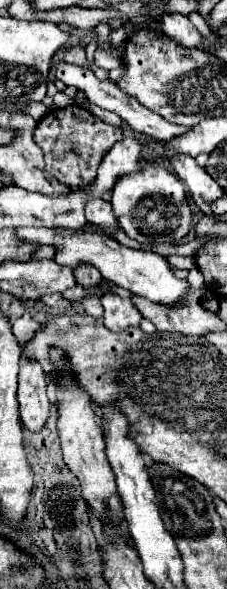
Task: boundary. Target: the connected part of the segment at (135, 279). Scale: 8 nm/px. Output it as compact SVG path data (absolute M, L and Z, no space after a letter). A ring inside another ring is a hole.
M20 227L16 229L16 233L24 239L28 239L30 243L40 243L40 245L54 245L58 249L54 261L58 261L60 265L68 265L68 267L78 267L78 263L90 263L94 265L104 279L116 283L118 287L124 287L128 291L132 291L138 297L144 297L148 301L160 303L164 307L176 307L184 295L188 295L190 287L186 279L178 279L166 257L154 253L154 251L142 251L142 249L130 249L120 245L116 239L106 237L102 233L56 233L52 229L38 229L38 227Z

